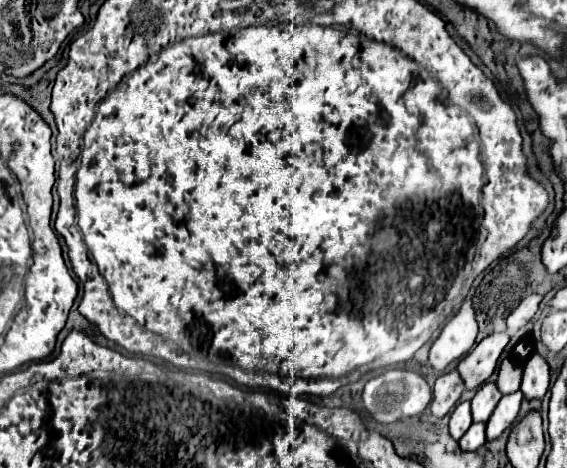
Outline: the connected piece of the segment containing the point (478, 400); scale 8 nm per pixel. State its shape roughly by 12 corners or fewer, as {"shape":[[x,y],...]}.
{"shape":[[494,382],[472,398],[472,422],[486,422],[502,394]]}

